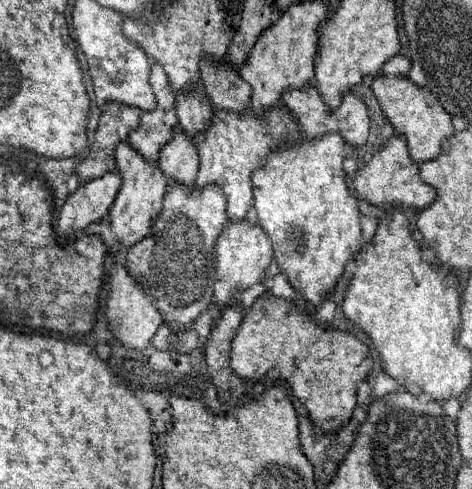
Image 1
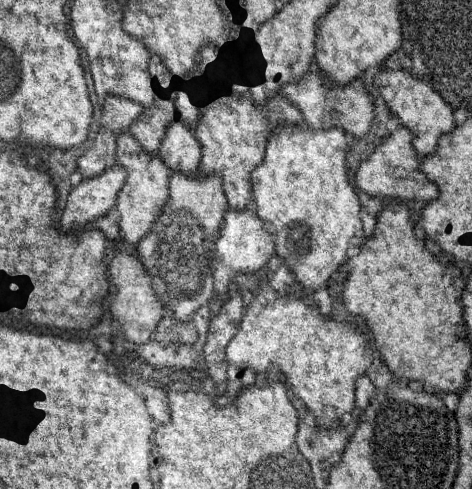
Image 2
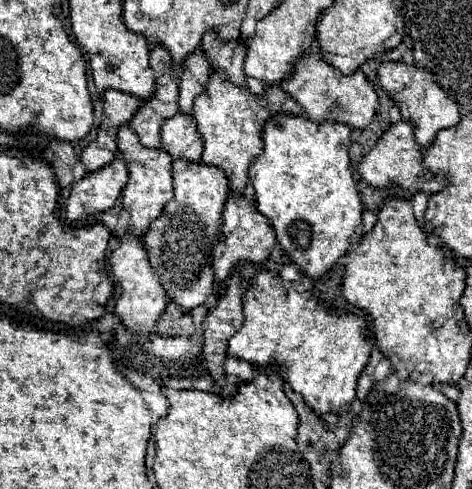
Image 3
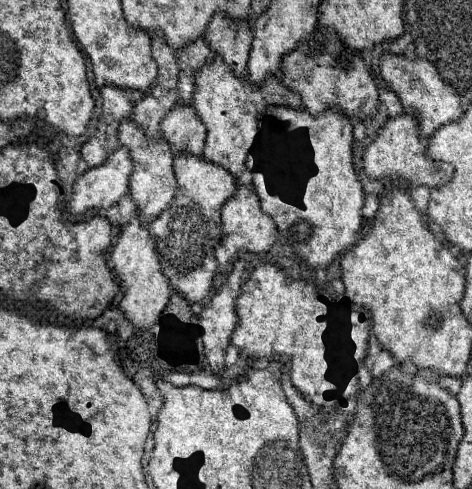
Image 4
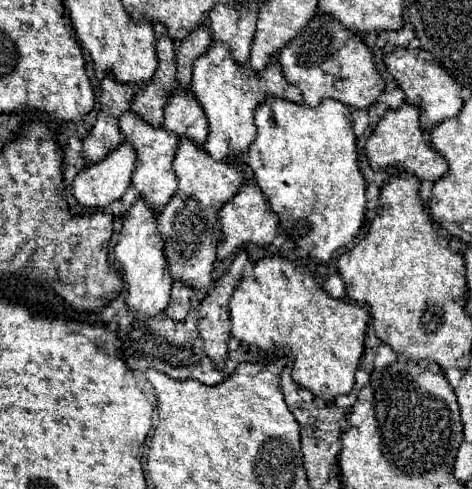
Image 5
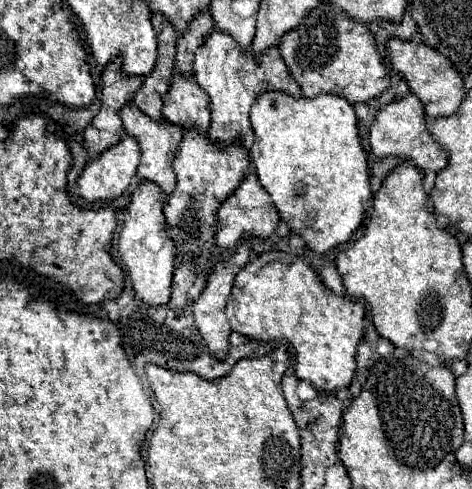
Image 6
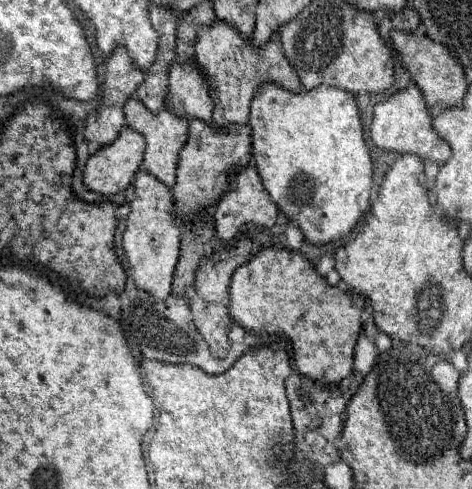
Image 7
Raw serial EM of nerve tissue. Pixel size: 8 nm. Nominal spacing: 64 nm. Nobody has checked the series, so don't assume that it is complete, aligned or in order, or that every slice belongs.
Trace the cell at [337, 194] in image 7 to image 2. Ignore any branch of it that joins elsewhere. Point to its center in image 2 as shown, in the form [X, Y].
[302, 190]

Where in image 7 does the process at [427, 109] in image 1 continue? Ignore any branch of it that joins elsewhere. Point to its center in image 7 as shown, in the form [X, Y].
[442, 81]

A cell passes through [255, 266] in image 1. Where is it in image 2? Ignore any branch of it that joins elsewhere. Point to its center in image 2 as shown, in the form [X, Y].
[245, 246]

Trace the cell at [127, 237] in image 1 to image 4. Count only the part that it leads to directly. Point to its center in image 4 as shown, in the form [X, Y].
[152, 186]

